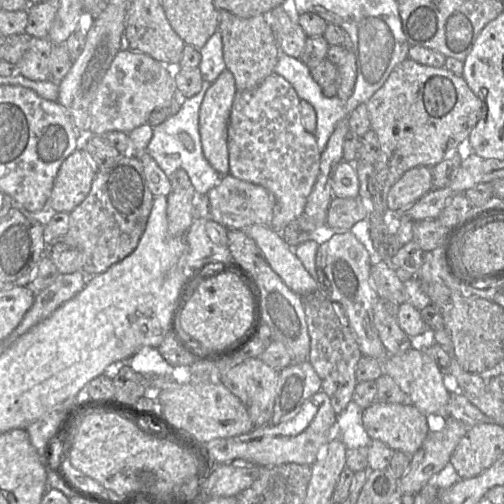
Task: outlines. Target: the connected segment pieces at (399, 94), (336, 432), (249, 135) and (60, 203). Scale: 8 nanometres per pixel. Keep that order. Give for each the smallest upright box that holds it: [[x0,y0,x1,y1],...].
[[366,59,483,263],[328,401,372,449],[229,73,321,231],[46,147,97,212]]

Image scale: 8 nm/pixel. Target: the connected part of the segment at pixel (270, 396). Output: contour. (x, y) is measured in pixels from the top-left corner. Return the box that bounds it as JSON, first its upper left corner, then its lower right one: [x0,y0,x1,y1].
[221,357,278,427]

